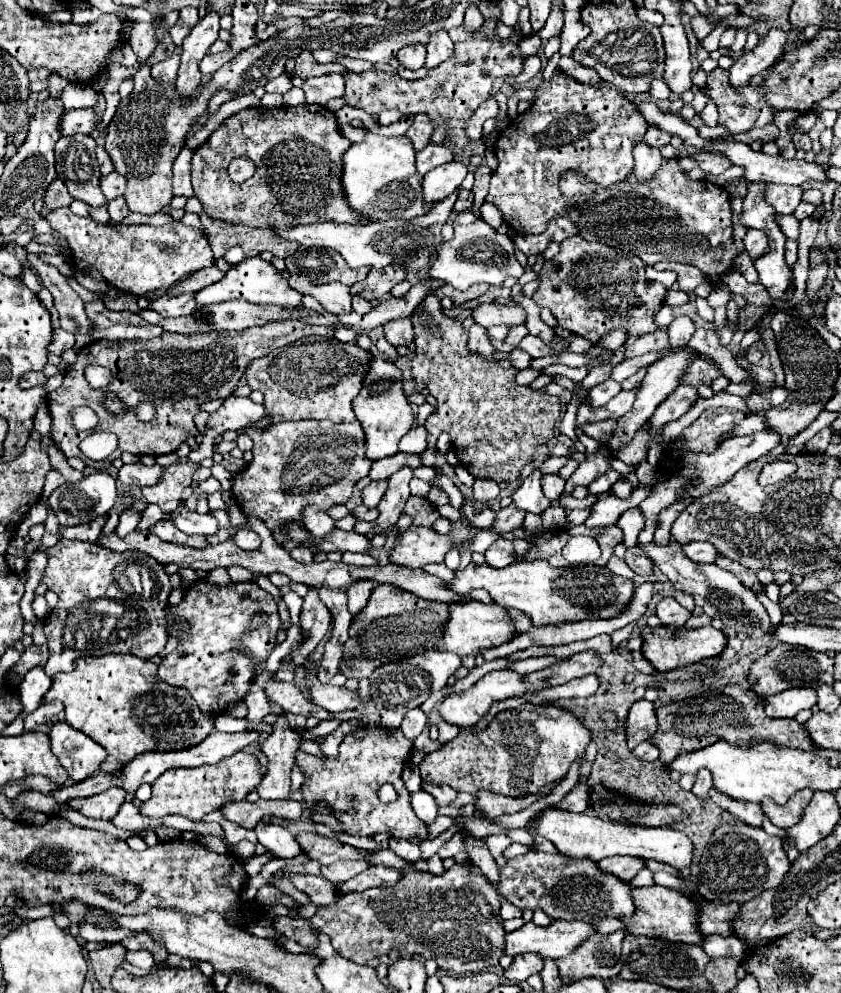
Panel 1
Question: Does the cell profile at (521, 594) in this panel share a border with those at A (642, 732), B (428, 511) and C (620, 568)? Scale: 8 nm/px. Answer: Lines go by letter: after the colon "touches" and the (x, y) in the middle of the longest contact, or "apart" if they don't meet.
A: apart
B: apart
C: touches (616, 573)

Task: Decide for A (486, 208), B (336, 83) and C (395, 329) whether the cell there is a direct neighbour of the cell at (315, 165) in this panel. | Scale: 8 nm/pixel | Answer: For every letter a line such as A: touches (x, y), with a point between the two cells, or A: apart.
A: apart
B: touches (316, 104)
C: apart

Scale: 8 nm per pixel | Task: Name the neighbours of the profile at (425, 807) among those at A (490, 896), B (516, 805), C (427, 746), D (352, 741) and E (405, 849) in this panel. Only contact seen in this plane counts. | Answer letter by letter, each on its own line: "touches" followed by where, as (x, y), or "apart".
A: apart
B: apart
C: apart
D: touches (414, 811)
E: apart

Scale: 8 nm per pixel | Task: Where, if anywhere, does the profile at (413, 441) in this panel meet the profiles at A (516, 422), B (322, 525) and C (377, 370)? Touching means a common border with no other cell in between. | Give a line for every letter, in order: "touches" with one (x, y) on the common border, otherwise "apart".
A: touches (427, 435)
B: apart
C: touches (402, 437)

